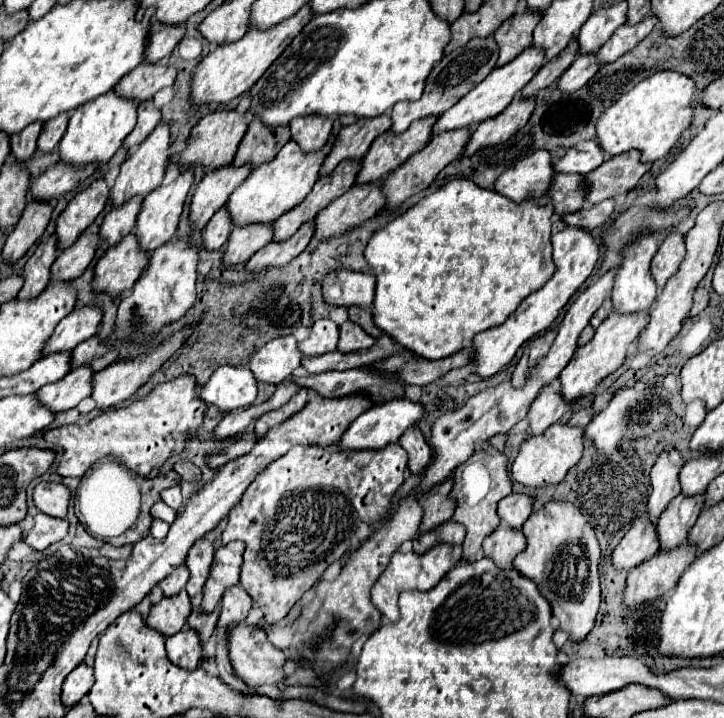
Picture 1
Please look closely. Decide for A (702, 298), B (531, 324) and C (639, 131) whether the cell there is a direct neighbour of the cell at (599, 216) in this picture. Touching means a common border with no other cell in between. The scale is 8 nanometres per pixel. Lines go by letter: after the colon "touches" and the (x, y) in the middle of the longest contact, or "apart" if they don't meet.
A: apart
B: touches (579, 227)
C: apart

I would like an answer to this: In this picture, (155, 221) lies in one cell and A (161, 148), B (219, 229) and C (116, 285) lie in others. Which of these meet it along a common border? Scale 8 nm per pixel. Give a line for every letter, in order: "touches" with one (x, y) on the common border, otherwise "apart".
A: touches (152, 190)
B: apart
C: touches (138, 244)

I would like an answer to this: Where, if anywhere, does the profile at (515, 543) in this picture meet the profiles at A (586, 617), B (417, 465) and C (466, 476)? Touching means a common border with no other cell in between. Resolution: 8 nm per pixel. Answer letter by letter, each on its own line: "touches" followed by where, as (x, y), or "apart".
A: touches (523, 549)
B: apart
C: touches (487, 536)

